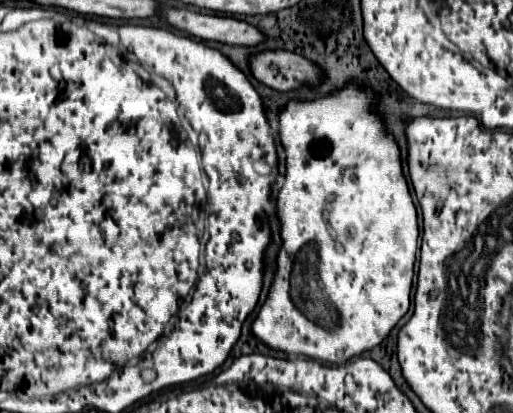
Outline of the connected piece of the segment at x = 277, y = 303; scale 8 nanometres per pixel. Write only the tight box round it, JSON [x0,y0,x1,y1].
[252,84,418,364]

